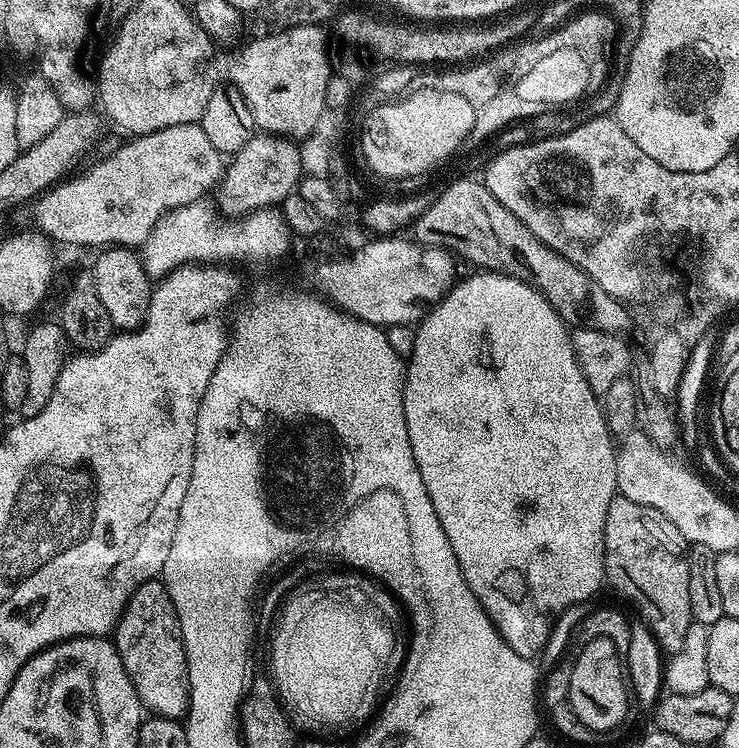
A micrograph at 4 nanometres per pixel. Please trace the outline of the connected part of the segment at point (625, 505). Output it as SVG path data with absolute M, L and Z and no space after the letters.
M616 495L610 502L604 527L604 574L609 585L613 584L626 599L636 603L637 610L644 615L641 616L643 623L652 629L665 653L682 650L682 642L686 642L686 634L694 621L690 610L690 570L686 541L678 534L674 522L662 518L662 514L650 506L642 506L638 502L630 502L630 498Z

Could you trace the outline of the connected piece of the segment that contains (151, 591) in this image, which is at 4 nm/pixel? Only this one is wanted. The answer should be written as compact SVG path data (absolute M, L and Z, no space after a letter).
M159 579L147 580L145 584L139 584L134 590L132 597L124 605L123 614L116 622L114 643L141 705L152 714L173 718L183 717L188 711L188 659L180 620L176 617L176 608L172 605L168 589Z

